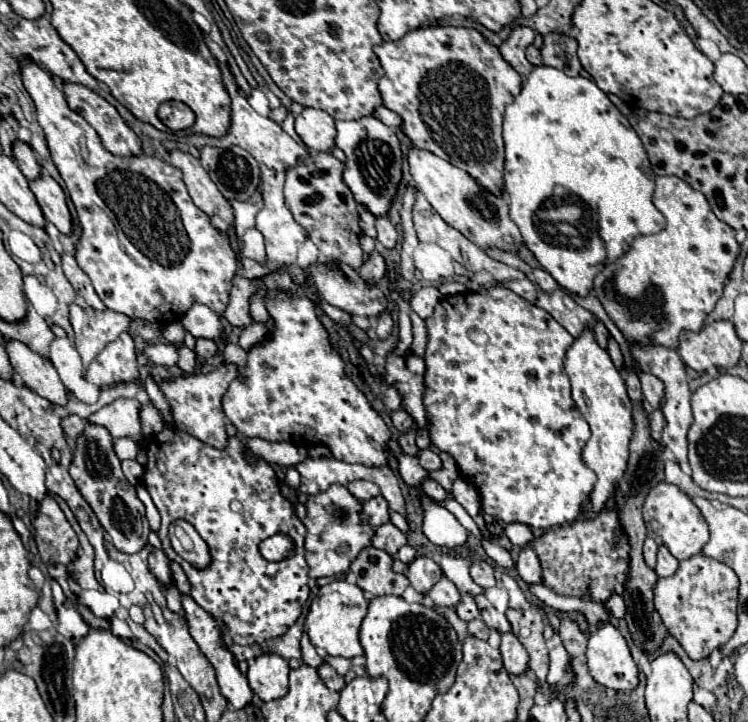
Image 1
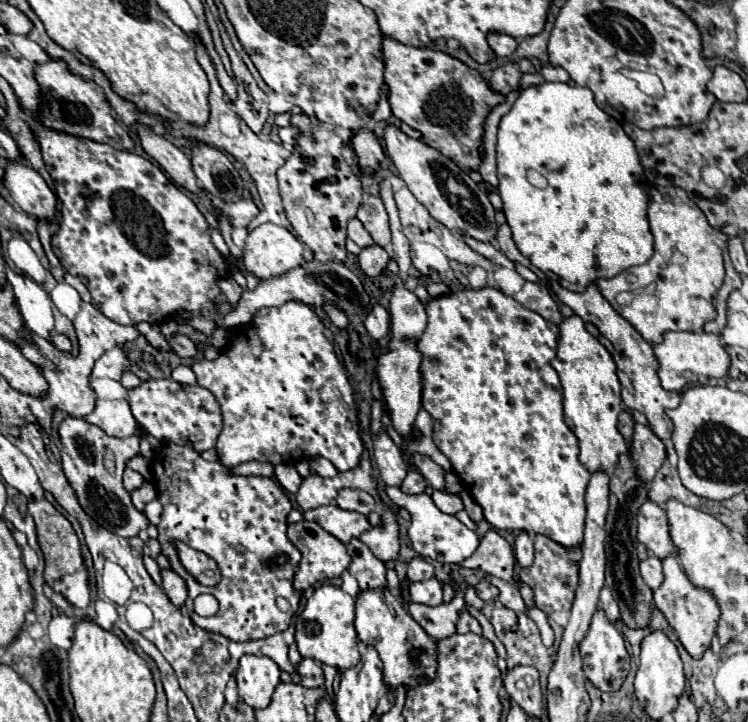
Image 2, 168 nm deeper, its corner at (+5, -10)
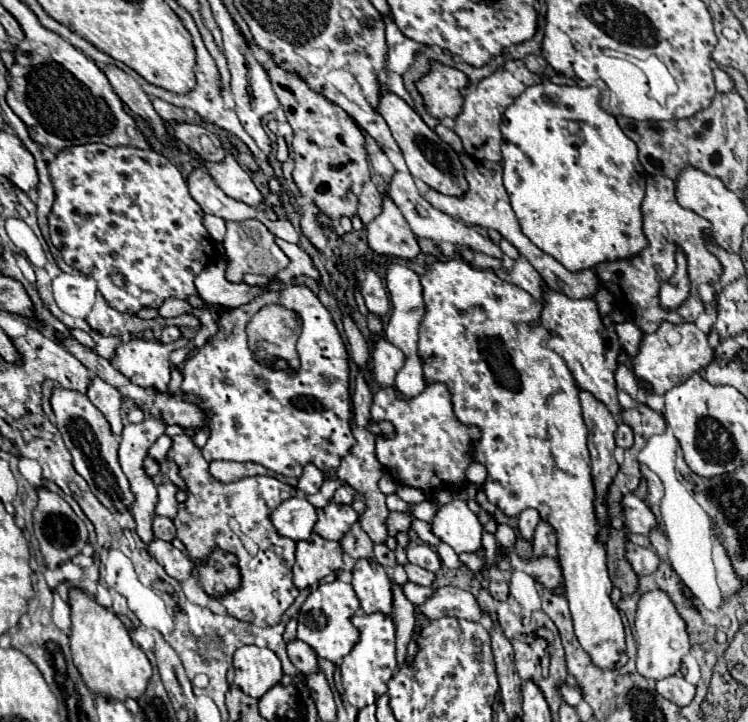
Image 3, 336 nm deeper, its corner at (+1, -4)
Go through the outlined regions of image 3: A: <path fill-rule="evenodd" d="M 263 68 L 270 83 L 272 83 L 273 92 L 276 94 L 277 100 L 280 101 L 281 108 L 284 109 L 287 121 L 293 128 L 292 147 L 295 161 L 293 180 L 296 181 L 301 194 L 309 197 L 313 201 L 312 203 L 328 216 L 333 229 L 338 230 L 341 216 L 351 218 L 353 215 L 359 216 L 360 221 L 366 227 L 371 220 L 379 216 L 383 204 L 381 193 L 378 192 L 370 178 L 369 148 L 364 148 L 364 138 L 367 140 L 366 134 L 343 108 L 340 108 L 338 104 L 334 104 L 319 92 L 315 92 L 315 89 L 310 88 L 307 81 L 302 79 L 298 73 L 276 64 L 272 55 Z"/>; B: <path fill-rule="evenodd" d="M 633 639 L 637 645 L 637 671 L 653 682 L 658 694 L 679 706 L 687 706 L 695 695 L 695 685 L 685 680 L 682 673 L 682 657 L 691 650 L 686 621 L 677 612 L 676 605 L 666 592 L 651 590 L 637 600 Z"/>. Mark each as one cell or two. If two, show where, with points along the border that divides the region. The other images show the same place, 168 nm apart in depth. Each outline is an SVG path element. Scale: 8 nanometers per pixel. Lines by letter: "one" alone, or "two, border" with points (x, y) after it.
A: two, border (370, 181), (367, 181), (361, 187), (356, 197), (356, 214)
B: two, border (681, 672), (672, 673), (653, 682)

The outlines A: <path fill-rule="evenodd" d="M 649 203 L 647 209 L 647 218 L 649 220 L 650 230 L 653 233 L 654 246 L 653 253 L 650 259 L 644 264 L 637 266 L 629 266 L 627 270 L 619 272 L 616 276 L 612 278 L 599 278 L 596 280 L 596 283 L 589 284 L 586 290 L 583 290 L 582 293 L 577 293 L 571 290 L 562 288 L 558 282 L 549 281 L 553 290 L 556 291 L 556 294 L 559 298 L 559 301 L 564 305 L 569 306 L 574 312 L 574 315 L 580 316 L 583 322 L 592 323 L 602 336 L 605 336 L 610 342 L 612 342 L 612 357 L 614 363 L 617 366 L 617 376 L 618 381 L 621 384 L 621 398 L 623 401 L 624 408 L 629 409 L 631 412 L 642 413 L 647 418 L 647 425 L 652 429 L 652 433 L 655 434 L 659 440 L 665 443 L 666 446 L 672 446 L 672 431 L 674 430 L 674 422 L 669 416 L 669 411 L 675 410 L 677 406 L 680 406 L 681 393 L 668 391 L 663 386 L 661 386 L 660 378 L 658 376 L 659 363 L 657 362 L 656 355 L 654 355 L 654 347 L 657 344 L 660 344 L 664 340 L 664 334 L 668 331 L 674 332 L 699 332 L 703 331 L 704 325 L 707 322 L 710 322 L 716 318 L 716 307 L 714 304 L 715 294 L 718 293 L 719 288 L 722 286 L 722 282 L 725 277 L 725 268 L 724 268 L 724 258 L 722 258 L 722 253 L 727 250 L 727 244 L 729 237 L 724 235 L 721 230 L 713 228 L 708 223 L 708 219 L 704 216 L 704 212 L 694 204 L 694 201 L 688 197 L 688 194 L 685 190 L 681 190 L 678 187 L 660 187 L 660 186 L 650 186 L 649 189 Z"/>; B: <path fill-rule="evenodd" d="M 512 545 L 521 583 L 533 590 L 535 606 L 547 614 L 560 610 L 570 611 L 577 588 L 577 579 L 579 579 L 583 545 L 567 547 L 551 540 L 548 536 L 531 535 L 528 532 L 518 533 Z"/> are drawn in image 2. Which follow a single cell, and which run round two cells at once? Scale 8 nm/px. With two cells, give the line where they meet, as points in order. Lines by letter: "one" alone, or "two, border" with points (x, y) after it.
A: two, border (595, 283), (596, 288), (603, 297), (653, 345)
B: two, border (533, 535), (532, 563), (526, 569), (519, 570)

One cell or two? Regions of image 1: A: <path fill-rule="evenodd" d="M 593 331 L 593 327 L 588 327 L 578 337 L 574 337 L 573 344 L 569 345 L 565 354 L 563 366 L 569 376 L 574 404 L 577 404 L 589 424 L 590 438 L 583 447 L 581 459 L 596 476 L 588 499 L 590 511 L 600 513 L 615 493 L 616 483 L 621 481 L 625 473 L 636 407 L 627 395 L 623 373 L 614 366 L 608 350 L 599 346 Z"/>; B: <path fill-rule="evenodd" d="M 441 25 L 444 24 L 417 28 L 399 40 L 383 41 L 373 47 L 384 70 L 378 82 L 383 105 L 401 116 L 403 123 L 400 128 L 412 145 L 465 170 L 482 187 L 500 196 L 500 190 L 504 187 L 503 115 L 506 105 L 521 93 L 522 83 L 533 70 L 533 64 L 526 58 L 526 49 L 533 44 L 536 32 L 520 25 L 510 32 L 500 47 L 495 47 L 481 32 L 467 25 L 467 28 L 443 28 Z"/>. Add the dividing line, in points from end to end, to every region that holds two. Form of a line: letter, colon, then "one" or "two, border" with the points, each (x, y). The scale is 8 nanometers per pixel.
A: one
B: two, border (499, 47), (500, 55), (523, 81)

